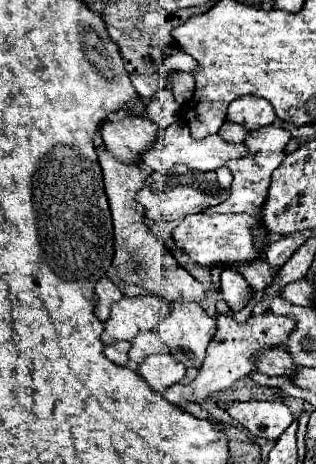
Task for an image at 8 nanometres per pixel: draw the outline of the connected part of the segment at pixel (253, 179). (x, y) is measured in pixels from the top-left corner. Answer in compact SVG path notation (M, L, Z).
M263 126L259 130L249 132L249 136L245 140L247 156L241 158L241 160L231 160L231 162L227 162L227 166L221 166L217 170L219 184L223 188L229 188L231 186L231 174L233 174L235 186L229 188L229 198L223 204L207 208L202 213L204 215L214 215L217 213L229 214L229 212L233 212L233 214L237 214L237 212L247 212L247 214L253 214L253 216L261 218L261 204L263 204L263 200L267 196L267 188L269 188L269 182L271 182L271 174L281 164L281 160L285 158L283 150L285 150L289 138L291 138L289 130L275 128L275 126Z

